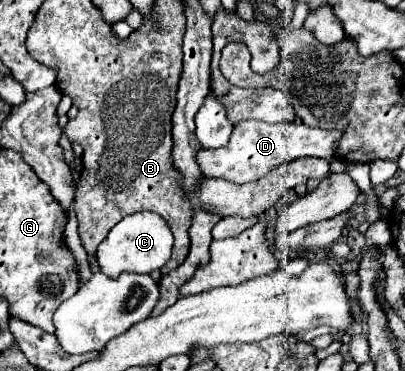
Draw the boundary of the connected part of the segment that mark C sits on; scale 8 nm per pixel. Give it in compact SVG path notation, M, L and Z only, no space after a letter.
M139 211L133 215L123 217L105 237L105 241L97 249L97 261L101 267L101 273L109 277L117 277L123 271L129 273L151 273L155 269L161 269L171 259L173 249L173 233L163 217L157 217L157 213Z

